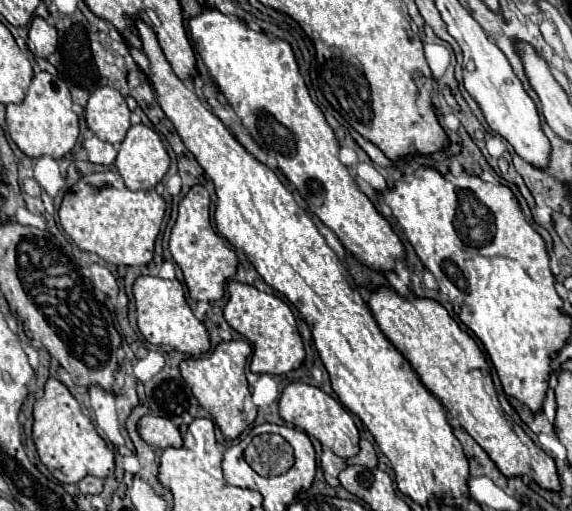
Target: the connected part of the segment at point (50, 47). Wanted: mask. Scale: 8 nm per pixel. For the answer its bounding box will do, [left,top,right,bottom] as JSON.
[28,16,58,58]

